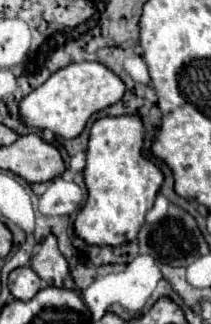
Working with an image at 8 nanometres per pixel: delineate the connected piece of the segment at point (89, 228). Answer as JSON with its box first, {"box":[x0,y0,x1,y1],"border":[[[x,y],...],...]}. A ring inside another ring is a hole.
{"box":[74,114,162,246],"border":[[[140,114],[104,116],[90,128],[84,182],[88,200],[76,216],[74,232],[94,246],[120,246],[136,238],[146,212],[162,186],[162,172],[142,154],[144,124]]]}

